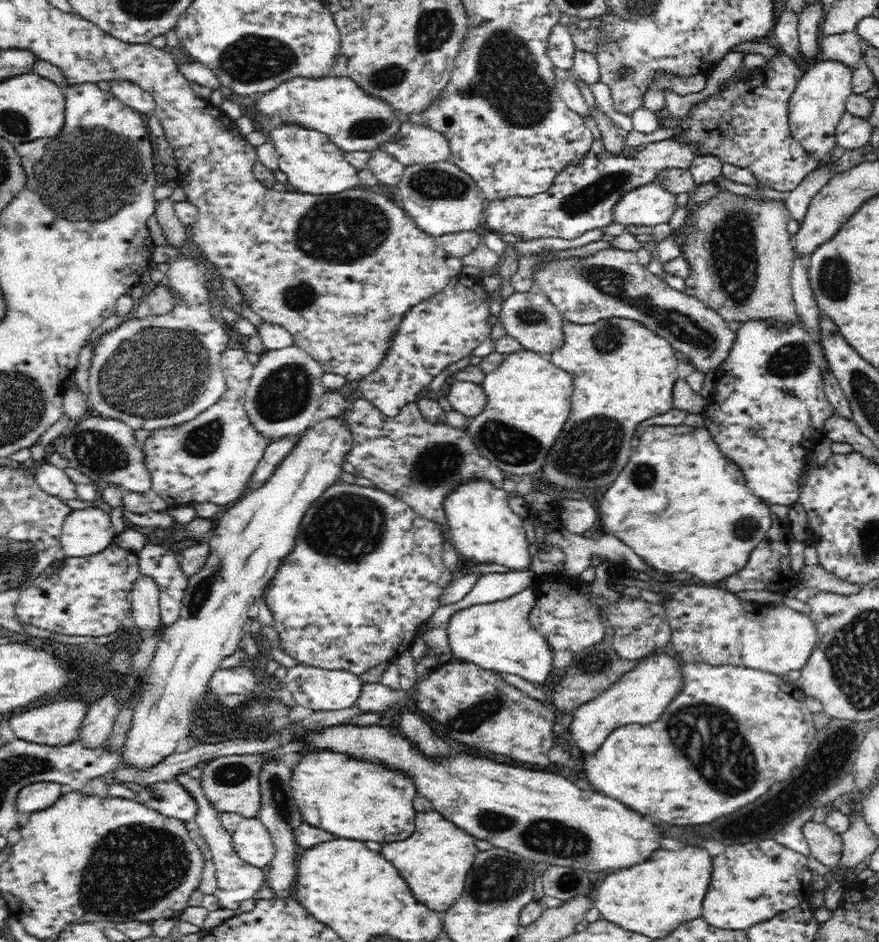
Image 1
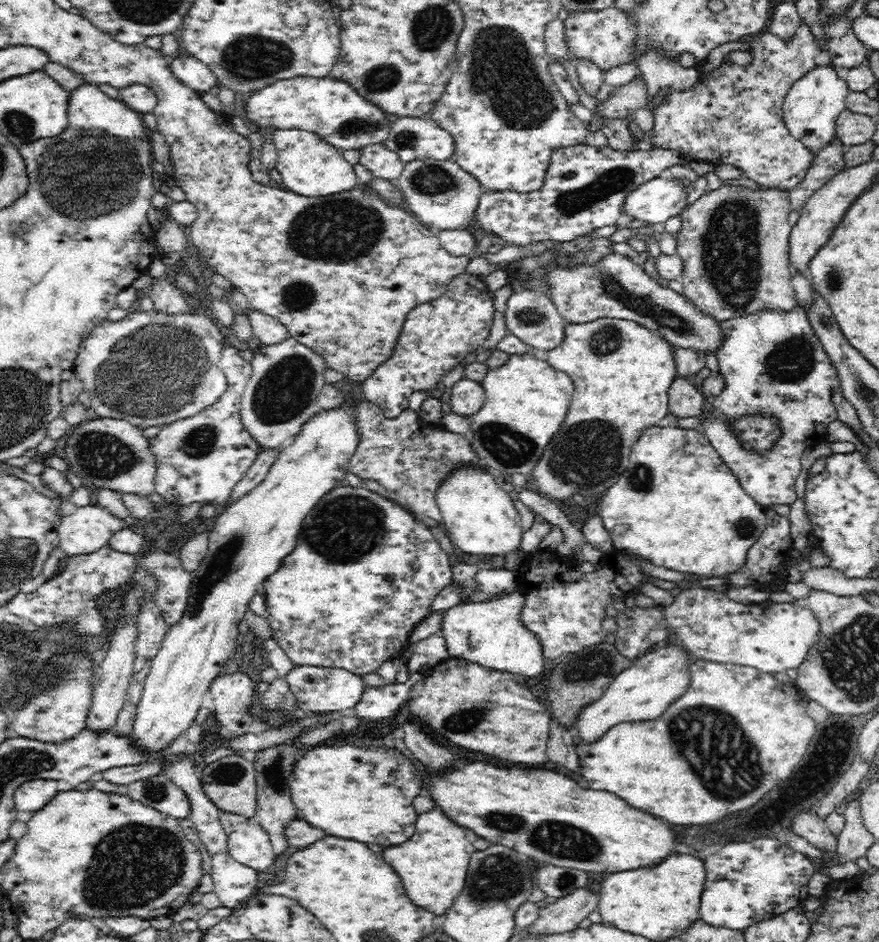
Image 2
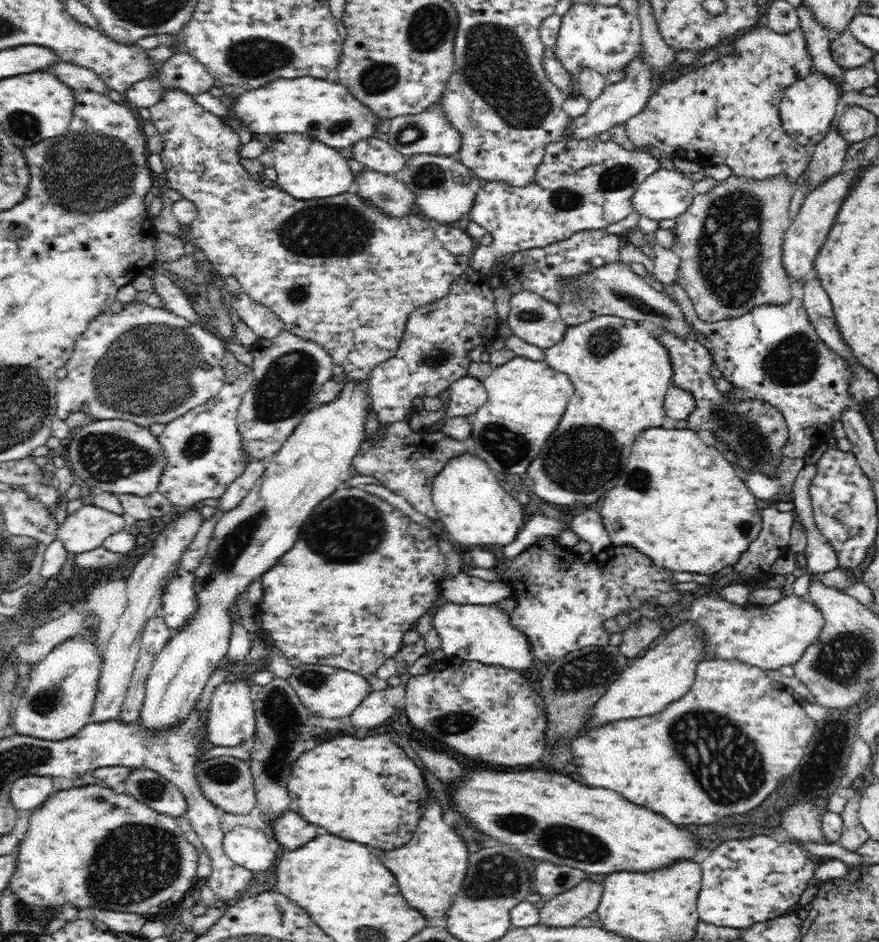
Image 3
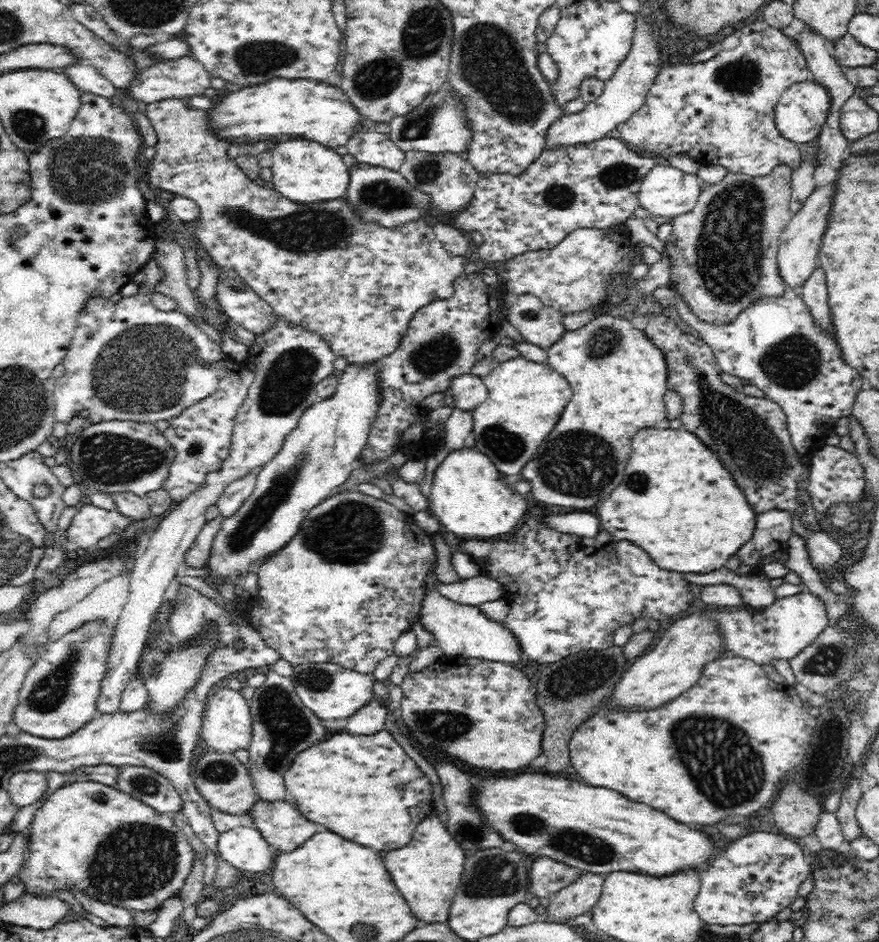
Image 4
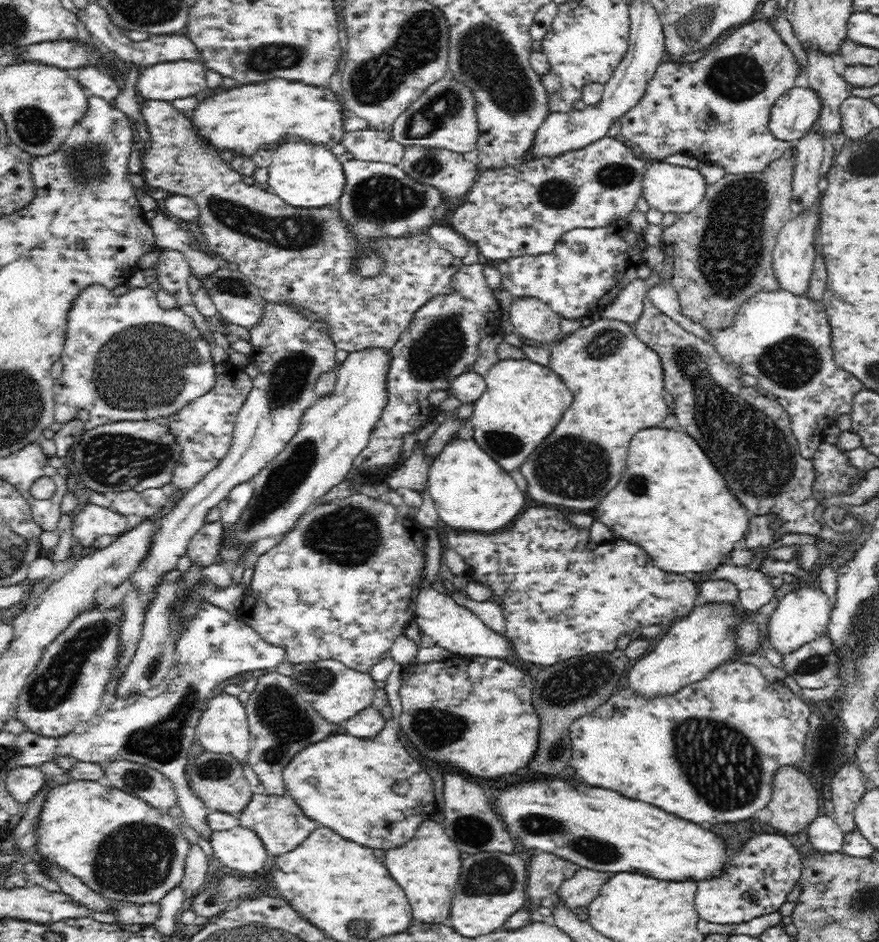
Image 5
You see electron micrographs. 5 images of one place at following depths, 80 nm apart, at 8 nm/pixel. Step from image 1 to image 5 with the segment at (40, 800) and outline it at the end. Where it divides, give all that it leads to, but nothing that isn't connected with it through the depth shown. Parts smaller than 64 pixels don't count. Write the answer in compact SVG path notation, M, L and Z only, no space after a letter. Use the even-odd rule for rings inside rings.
M18 766L12 768L6 776L6 788L10 794L23 805L40 792L44 786L45 776L36 766Z

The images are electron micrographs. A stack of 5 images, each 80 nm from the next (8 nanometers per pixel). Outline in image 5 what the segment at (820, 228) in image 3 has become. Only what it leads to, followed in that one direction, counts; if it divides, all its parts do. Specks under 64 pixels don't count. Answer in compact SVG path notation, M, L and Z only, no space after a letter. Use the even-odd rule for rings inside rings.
M817 204L811 209L797 214L790 222L787 222L780 230L776 247L773 249L772 270L778 282L779 288L795 295L804 295L811 278L816 250L816 242L820 224L820 216L817 214Z

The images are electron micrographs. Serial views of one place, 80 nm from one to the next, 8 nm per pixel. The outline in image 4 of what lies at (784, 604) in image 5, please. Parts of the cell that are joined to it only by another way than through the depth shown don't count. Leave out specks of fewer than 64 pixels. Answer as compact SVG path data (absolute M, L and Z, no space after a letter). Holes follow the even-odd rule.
M805 589L795 596L786 596L776 600L774 604L761 609L758 614L750 614L750 610L729 607L716 608L707 606L713 618L719 620L724 641L727 644L725 656L752 660L758 665L772 665L775 660L790 661L802 649L816 640L817 636L831 625L827 606L823 598L817 594L808 593Z

